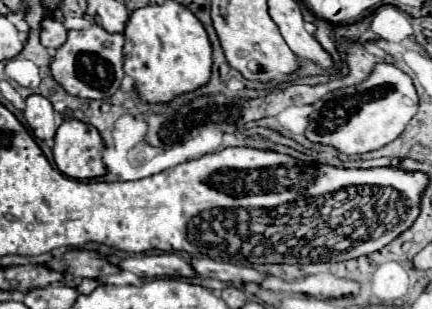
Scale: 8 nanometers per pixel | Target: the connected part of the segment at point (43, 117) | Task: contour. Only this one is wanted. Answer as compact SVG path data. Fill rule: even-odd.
M30 94L26 98L26 108L24 108L24 118L28 126L32 128L34 136L40 140L52 140L56 134L56 122L54 122L54 110L52 104L40 96L40 94Z

